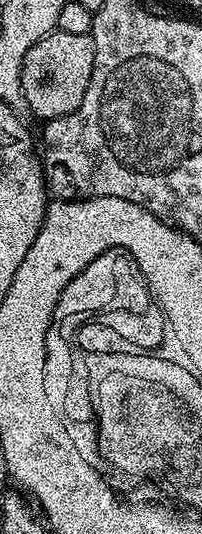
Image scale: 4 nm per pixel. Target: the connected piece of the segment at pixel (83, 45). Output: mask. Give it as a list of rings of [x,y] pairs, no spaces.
[[[57,31],[49,33],[40,43],[24,55],[22,68],[22,99],[43,122],[75,113],[84,103],[84,91],[88,91],[88,79],[92,79],[94,66],[94,40],[89,33],[68,35]]]

